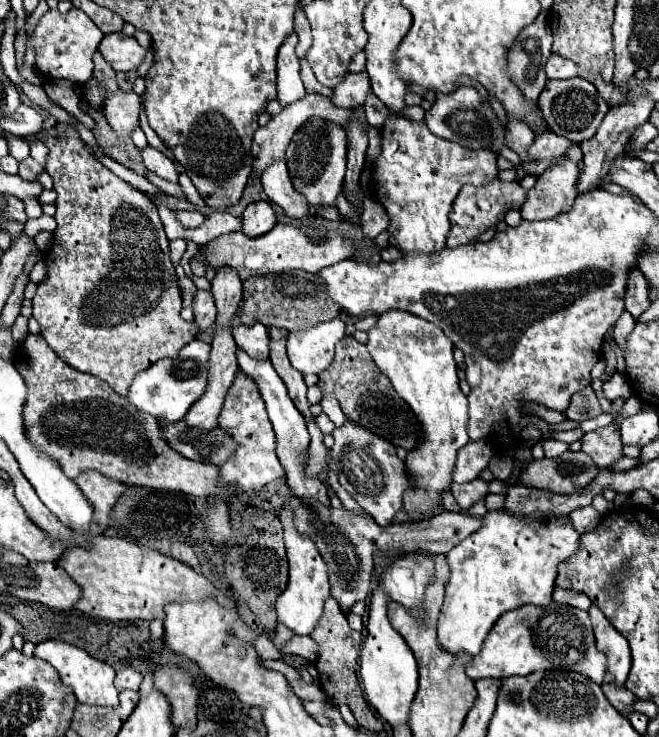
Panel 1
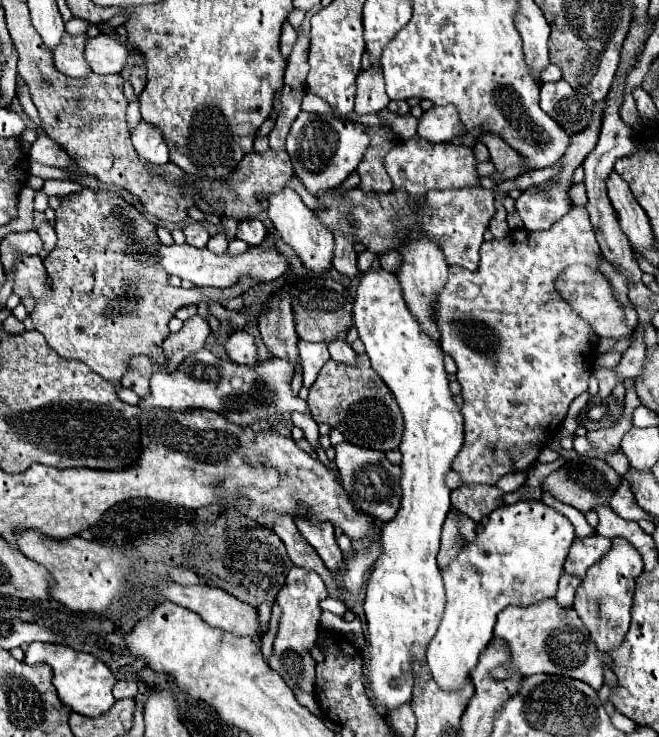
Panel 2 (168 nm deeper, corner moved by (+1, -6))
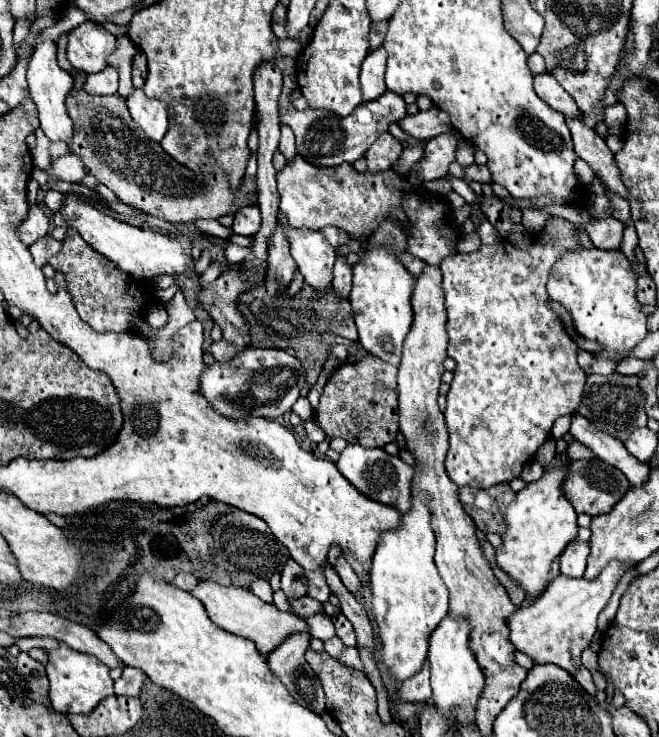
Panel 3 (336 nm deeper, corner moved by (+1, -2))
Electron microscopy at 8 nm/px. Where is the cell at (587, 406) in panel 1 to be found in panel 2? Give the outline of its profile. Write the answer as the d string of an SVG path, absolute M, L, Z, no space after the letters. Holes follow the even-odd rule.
M596 394L596 396L590 396L588 404L580 410L578 424L584 426L586 430L610 428L622 418L620 412L624 414L624 404L620 404L612 394L606 398L600 398ZM620 406L622 406L622 410L620 410Z

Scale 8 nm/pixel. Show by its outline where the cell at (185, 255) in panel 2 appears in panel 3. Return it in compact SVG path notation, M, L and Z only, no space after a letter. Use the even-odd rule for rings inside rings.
M68 194L64 200L64 206L56 214L58 224L72 226L80 232L80 236L100 254L108 256L120 270L130 272L132 276L140 280L152 280L160 274L186 274L190 270L190 264L194 264L192 256L188 256L182 248L182 244L166 234L148 230L148 228L136 228L126 222L114 220L102 212L98 212L94 206L82 202L74 194Z

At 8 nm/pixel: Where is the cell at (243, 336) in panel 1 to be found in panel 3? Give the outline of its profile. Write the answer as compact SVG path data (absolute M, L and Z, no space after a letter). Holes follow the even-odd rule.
M220 340L220 342L214 342L212 346L210 346L210 352L212 352L212 356L216 358L216 360L230 360L230 358L234 358L236 356L236 346L232 344L232 342L228 342L228 340Z

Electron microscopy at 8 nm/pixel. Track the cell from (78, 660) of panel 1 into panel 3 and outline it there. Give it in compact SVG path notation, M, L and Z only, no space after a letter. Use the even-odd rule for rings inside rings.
M16 638L16 646L22 652L28 652L32 648L48 650L46 674L48 674L48 680L50 680L50 700L52 700L54 710L58 710L58 712L88 714L104 698L114 694L114 680L110 678L110 670L104 662L96 660L96 656L76 652L76 650L68 648L64 642L58 642L54 638Z

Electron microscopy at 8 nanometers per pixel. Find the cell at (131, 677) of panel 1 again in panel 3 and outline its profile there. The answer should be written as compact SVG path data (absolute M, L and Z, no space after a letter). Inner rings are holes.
M126 666L122 676L116 680L114 690L116 694L124 694L124 696L138 696L142 682L144 682L144 672Z

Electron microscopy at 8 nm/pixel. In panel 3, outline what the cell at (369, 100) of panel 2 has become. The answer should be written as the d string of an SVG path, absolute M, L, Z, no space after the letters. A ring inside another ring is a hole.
M378 48L370 52L360 68L360 86L362 86L362 102L378 100L386 92L384 84L384 70L386 70L386 52Z

